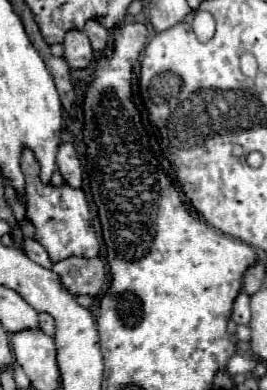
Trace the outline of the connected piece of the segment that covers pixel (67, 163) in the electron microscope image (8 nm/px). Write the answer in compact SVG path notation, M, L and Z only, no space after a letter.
M61 144L59 154L57 154L57 164L59 164L59 172L67 186L71 186L71 188L83 186L83 168L81 168L79 156L71 144Z

